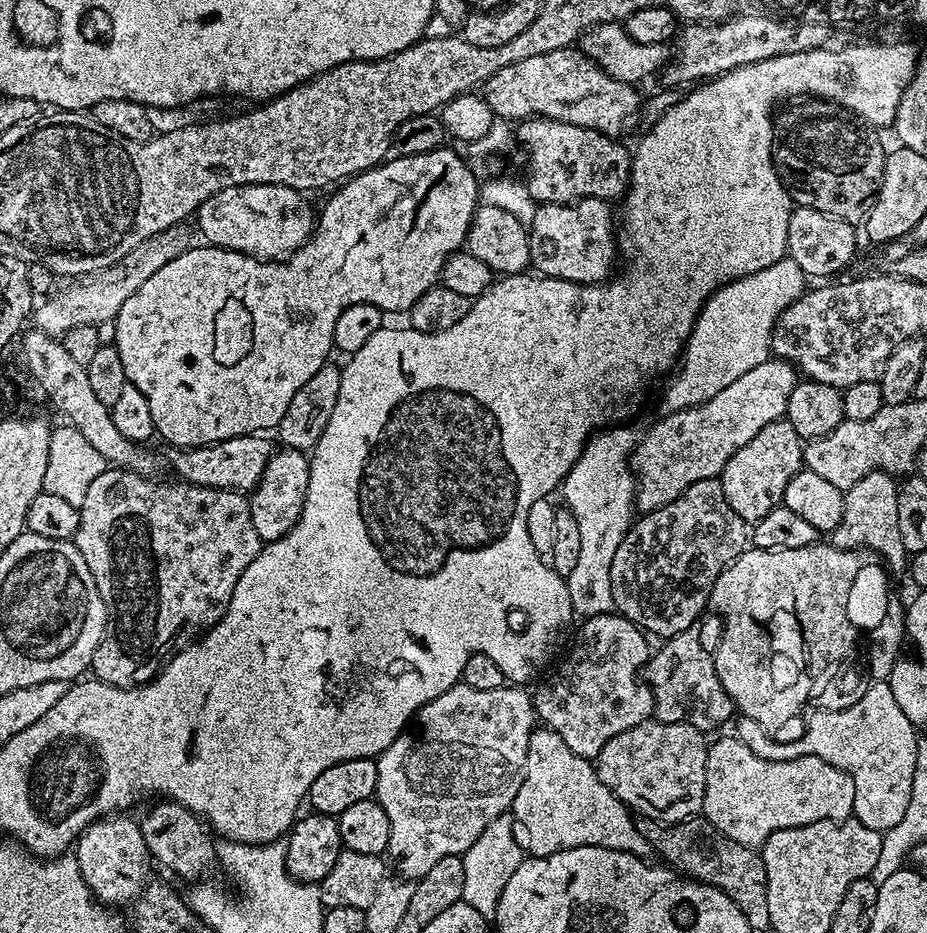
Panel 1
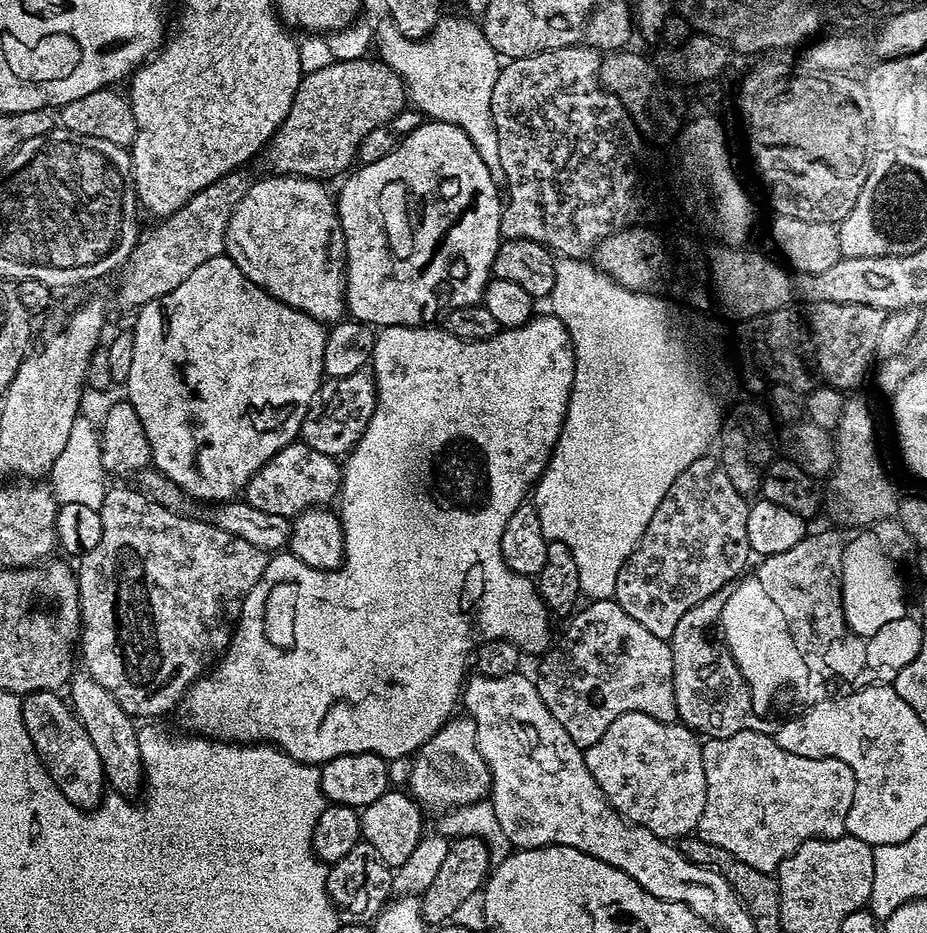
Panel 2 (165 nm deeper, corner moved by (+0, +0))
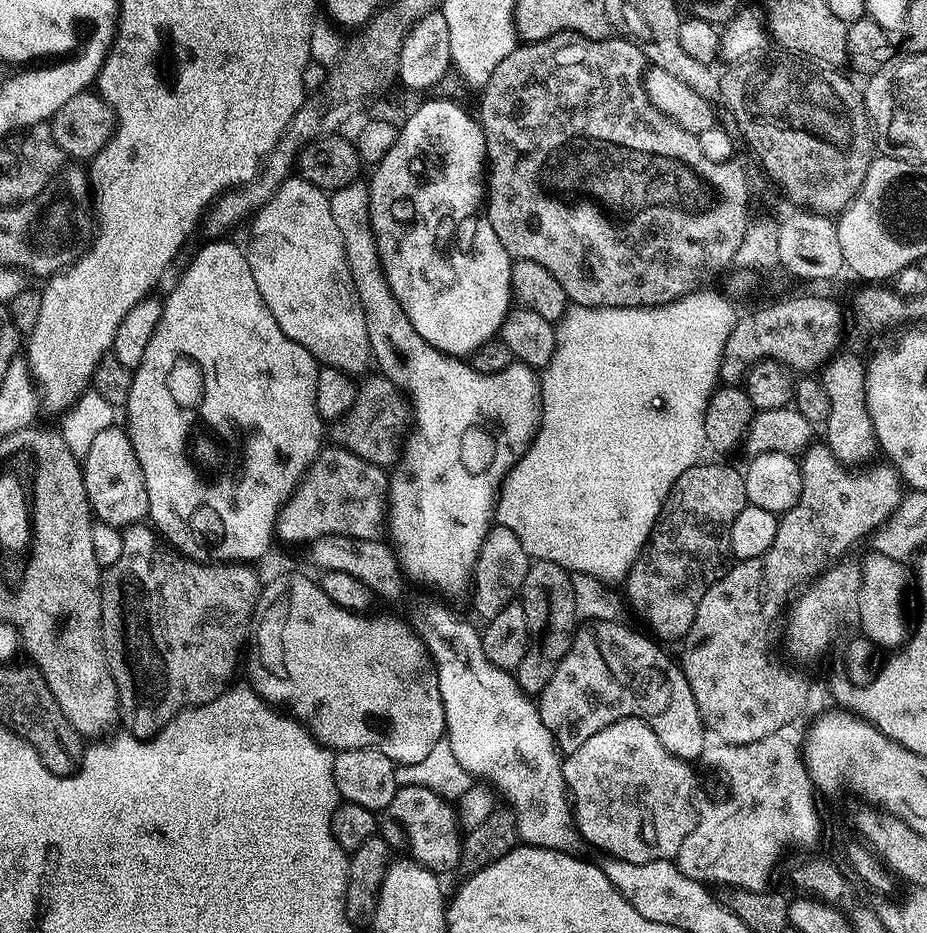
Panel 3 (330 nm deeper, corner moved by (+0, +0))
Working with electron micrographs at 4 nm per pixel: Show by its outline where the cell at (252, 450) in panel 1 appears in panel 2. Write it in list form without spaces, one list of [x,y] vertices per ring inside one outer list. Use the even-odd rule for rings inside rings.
[[[302,442],[288,444],[274,458],[267,460],[255,474],[248,480],[248,485],[244,487],[242,493],[243,503],[254,506],[254,510],[266,510],[266,514],[278,514],[287,518],[295,518],[308,508],[317,506],[328,506],[339,497],[340,494],[340,473],[341,465],[333,457],[326,454],[318,454],[310,446]]]

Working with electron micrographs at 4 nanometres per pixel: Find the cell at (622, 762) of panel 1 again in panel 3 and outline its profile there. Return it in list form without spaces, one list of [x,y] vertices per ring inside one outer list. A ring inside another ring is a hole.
[[[631,716],[625,720],[614,722],[610,726],[606,726],[606,730],[598,730],[598,734],[582,742],[582,746],[578,746],[578,750],[567,753],[562,760],[564,766],[564,781],[568,787],[568,795],[572,801],[574,809],[574,823],[576,829],[580,831],[580,839],[587,845],[593,844],[596,848],[601,848],[601,853],[615,856],[618,860],[626,862],[634,862],[635,864],[645,864],[646,862],[654,862],[655,860],[672,860],[676,851],[682,846],[682,842],[686,842],[686,834],[690,834],[690,830],[694,830],[696,825],[696,817],[698,815],[697,805],[692,804],[692,791],[697,791],[698,780],[692,777],[693,765],[687,760],[678,758],[674,754],[670,754],[670,750],[666,750],[666,746],[662,746],[662,742],[658,742],[658,734],[654,734],[654,730],[645,720],[639,720]]]

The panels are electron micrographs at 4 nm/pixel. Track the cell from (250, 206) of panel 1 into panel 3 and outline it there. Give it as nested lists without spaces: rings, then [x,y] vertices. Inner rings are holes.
[[[289,178],[251,217],[252,233],[246,243],[246,255],[250,274],[254,274],[254,286],[262,294],[262,302],[274,314],[278,326],[298,346],[310,350],[321,365],[334,367],[349,374],[357,374],[370,364],[370,349],[366,334],[366,318],[362,302],[352,284],[350,266],[346,262],[346,250],[342,246],[342,234],[330,214],[330,196],[311,182],[301,178]]]

